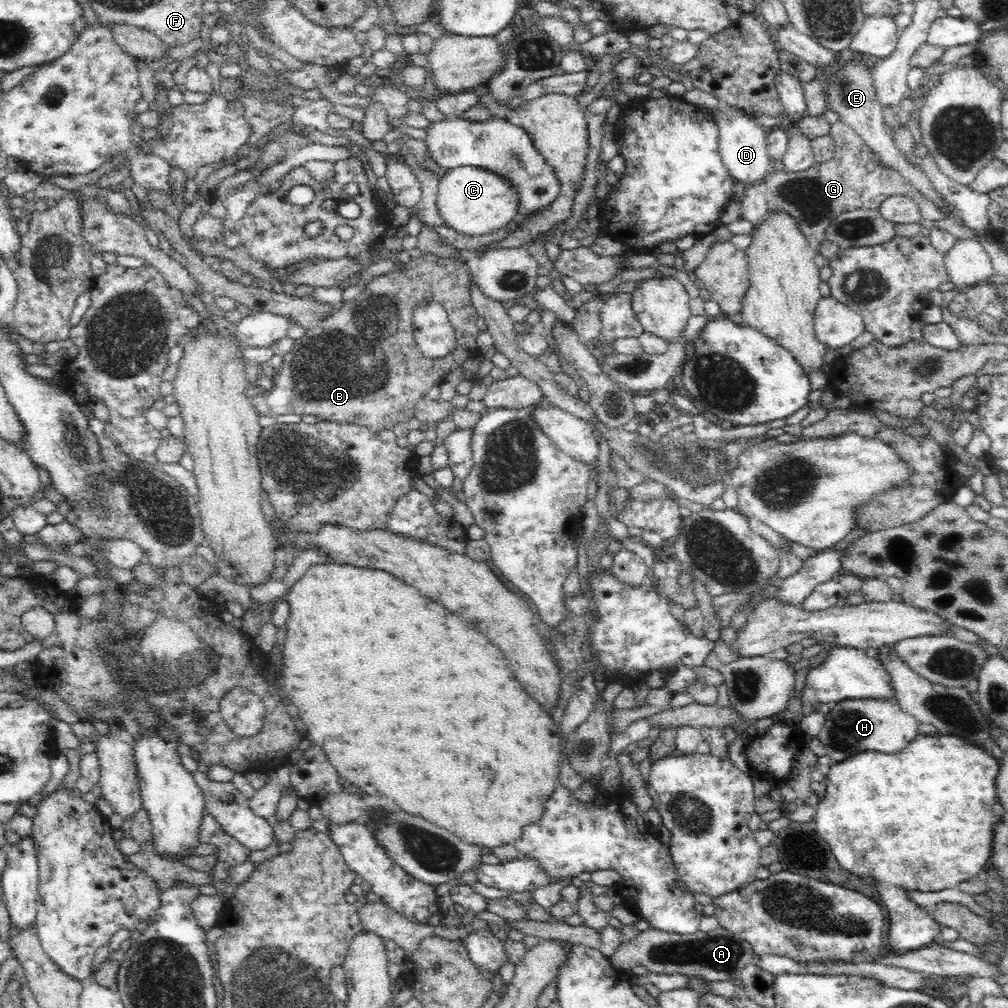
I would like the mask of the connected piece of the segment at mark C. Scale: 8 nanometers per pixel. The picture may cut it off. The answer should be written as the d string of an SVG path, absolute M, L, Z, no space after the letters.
M476 166L447 170L439 179L436 206L444 225L470 236L494 232L519 216L516 187L502 175Z

